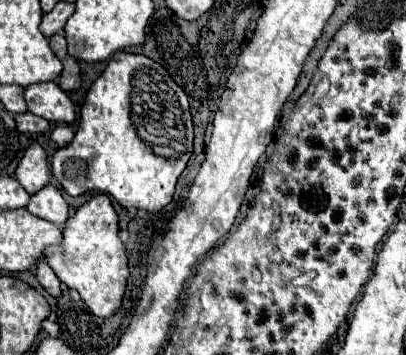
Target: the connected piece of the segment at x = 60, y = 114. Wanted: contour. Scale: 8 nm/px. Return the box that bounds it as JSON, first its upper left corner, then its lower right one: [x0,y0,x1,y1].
[24,82,76,122]

